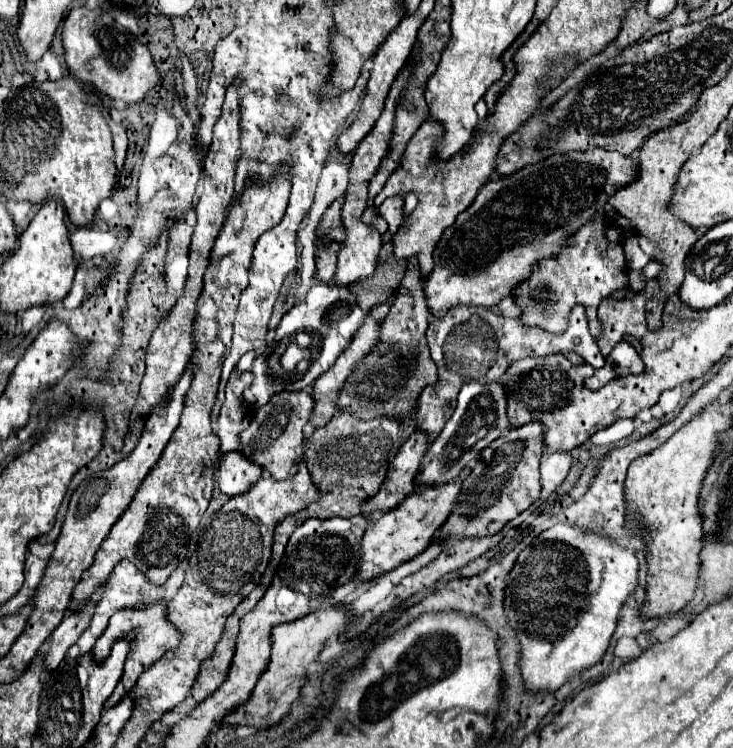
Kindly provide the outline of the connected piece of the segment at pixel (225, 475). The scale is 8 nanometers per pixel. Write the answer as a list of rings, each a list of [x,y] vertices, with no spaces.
[[[226,453],[220,463],[220,473],[218,473],[218,487],[220,493],[226,497],[236,497],[238,493],[246,493],[254,481],[262,475],[262,469],[242,457],[240,453]]]

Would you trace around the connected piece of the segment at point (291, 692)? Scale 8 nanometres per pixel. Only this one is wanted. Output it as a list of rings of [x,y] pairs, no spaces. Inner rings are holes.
[[[336,607],[336,609],[314,611],[302,619],[296,619],[294,623],[276,625],[270,633],[270,641],[272,641],[270,667],[258,679],[258,685],[254,687],[250,701],[246,701],[246,705],[238,705],[238,709],[234,709],[234,713],[230,713],[230,717],[226,717],[226,721],[222,723],[232,725],[232,727],[238,727],[238,725],[270,727],[278,723],[290,711],[292,701],[298,697],[298,691],[304,681],[302,673],[310,663],[318,659],[324,647],[324,641],[328,641],[330,637],[340,637],[352,621],[354,619],[342,607]]]

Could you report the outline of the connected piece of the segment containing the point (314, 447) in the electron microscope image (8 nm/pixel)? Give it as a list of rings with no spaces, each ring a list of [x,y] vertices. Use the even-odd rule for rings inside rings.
[[[336,413],[334,419],[330,419],[324,427],[316,429],[306,439],[300,461],[306,461],[310,477],[314,477],[314,483],[322,489],[322,497],[318,497],[314,505],[306,505],[302,511],[284,517],[278,523],[278,529],[274,531],[274,553],[282,555],[292,531],[310,517],[330,519],[330,517],[358,515],[362,501],[378,493],[386,477],[386,469],[402,443],[404,443],[402,423],[392,417],[358,421],[348,413]]]

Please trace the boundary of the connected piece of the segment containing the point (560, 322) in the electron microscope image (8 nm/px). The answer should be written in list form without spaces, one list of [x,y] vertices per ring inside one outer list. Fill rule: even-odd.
[[[594,215],[592,221],[588,221],[582,229],[578,229],[574,237],[570,237],[566,251],[558,253],[558,257],[546,257],[544,261],[534,265],[532,275],[526,281],[522,281],[512,291],[512,295],[518,301],[520,321],[524,325],[540,327],[554,335],[560,335],[568,329],[572,307],[584,305],[590,333],[598,337],[600,325],[596,311],[600,301],[626,285],[628,285],[628,265],[624,259],[620,233],[616,227],[614,229],[606,227],[604,217]]]

